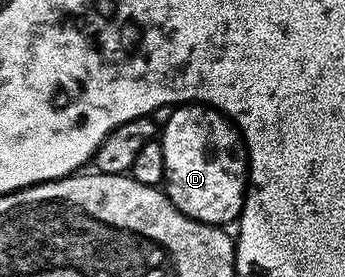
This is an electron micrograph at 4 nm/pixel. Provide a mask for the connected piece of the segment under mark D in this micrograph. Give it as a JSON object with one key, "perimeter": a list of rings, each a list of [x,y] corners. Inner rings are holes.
{"perimeter":[[[201,103],[177,106],[166,126],[160,129],[164,151],[164,192],[184,215],[209,225],[223,227],[237,222],[242,215],[242,202],[248,188],[248,154],[241,132],[224,113]]]}

